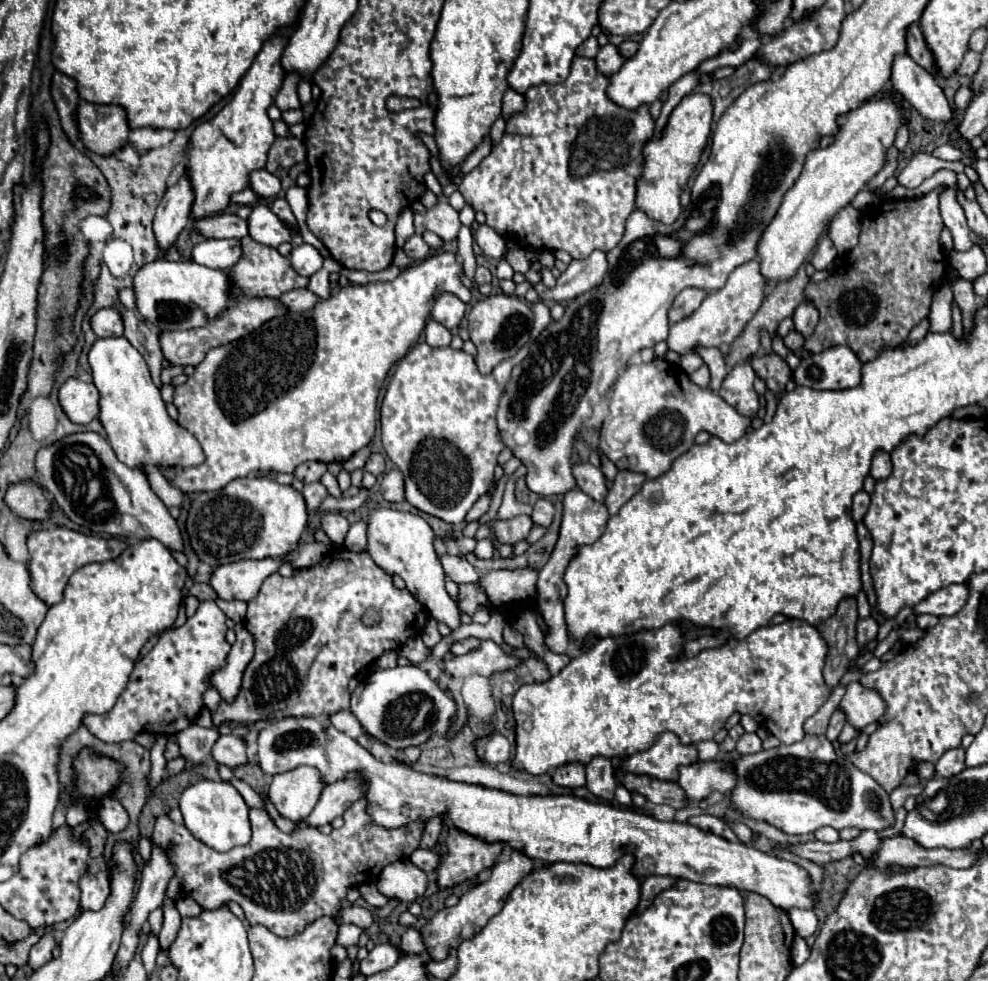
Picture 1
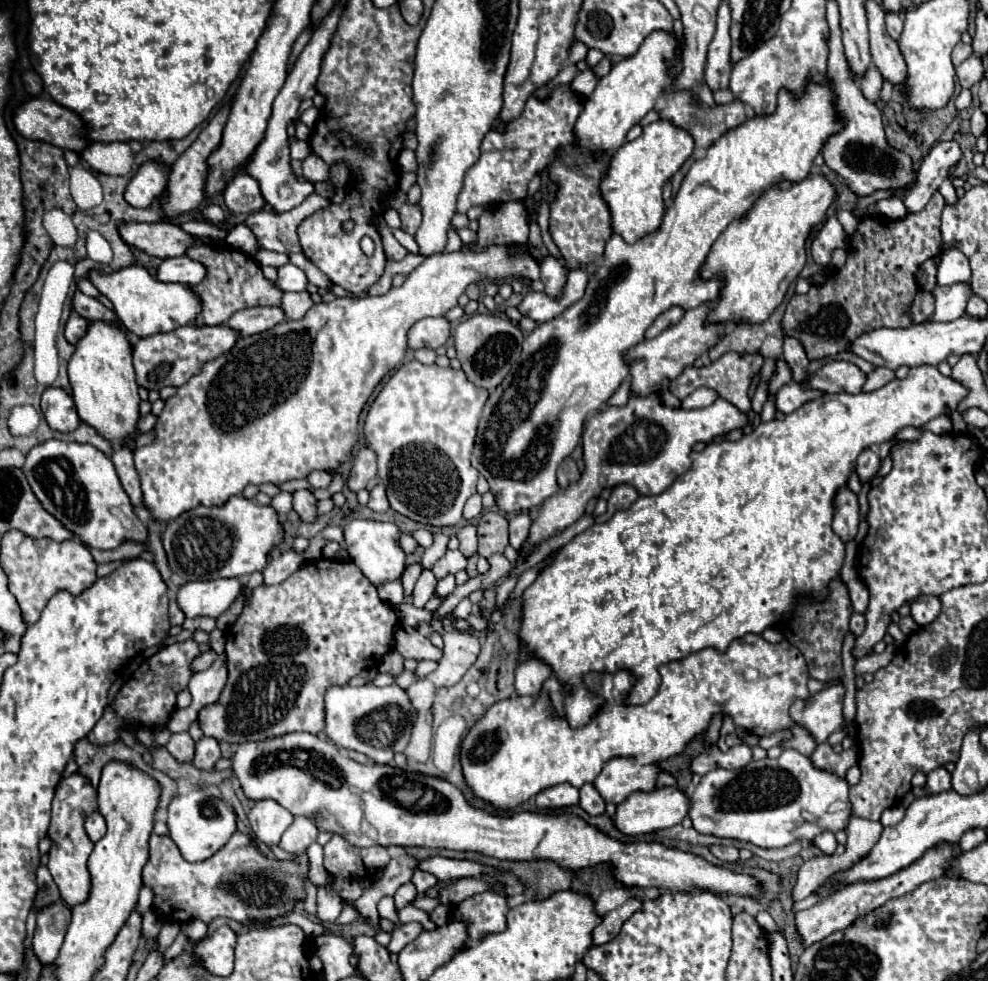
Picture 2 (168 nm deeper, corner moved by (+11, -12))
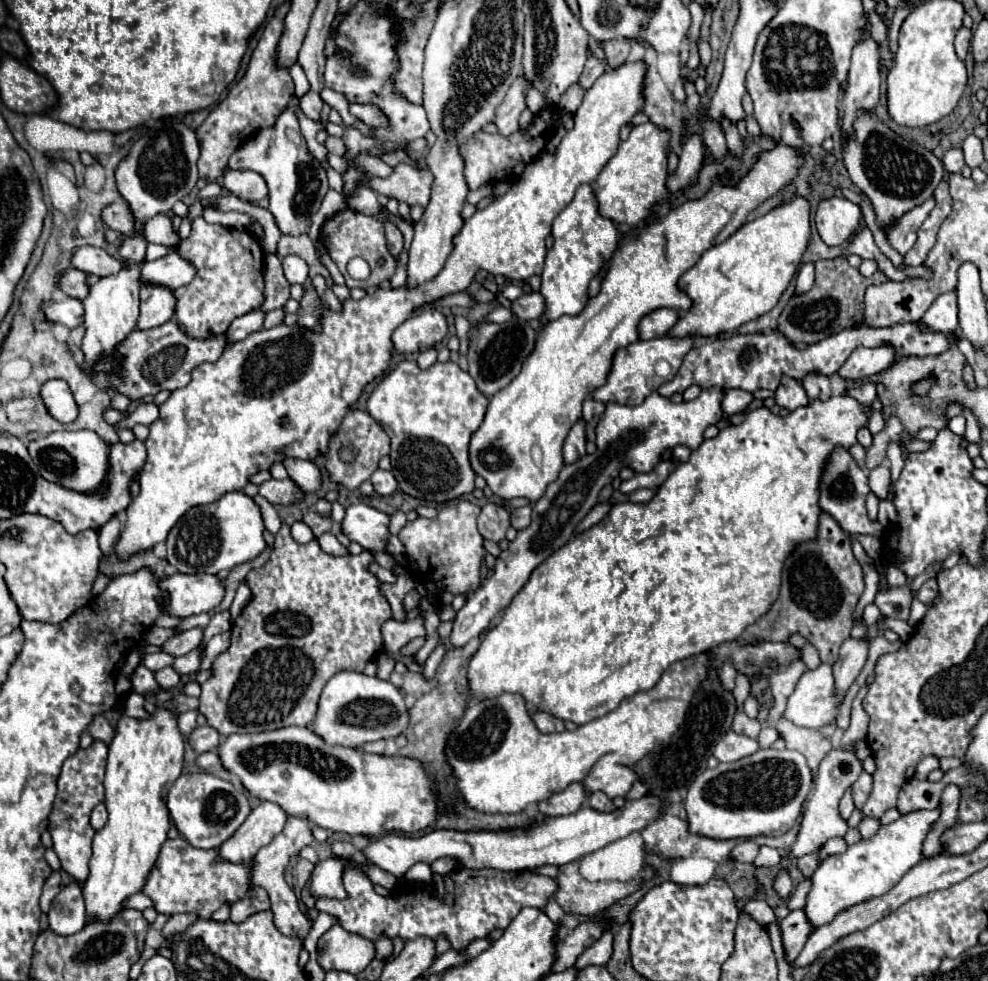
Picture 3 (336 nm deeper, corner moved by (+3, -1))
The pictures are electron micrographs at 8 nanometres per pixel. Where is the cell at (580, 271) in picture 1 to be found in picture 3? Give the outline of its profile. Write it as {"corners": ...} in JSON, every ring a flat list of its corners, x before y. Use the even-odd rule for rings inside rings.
{"corners":[[529,293,521,295,517,301,513,301,511,311,515,317,529,321,529,319,539,319,543,315,543,297,541,293]]}

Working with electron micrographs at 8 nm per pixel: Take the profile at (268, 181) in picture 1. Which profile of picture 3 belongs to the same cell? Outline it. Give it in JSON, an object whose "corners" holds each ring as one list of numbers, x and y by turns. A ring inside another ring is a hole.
{"corners":[[225,169,223,187,243,201,261,201,267,197,267,185,255,171,233,171]]}

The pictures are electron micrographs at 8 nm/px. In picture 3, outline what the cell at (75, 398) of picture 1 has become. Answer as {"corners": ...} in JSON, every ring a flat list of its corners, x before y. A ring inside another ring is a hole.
{"corners":[[51,379,41,387,41,399,53,419,59,423,71,423,77,417,77,403,69,385,61,379]]}

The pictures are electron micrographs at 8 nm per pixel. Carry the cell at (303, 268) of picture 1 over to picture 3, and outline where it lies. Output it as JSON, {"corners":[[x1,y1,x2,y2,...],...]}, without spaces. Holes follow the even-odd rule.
{"corners":[[287,255,281,259,281,265,283,265,283,273,285,273,285,279,293,285,293,283,303,283,307,277,309,277,309,267,307,263,297,257,297,255]]}

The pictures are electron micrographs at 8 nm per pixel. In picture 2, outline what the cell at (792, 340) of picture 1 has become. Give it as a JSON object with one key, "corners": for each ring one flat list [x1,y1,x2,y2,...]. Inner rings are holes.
{"corners":[[777,358,775,362,775,372,769,380,769,392,777,392,783,384,789,384,791,382,791,368,787,366,787,362,783,358]]}

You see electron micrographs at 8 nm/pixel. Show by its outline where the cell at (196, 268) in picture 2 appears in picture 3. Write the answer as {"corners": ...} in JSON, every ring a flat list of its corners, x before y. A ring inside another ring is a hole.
{"corners":[[173,251,171,255,163,259,147,261,141,273,143,273,143,281,149,285,163,285,167,289,179,289,195,277,195,267,183,257,179,257,177,251]]}

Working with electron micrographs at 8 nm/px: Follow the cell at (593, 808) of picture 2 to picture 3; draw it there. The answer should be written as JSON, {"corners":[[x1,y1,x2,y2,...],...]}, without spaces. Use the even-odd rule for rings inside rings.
{"corners":[[591,793,591,797,589,797,589,805,593,807,593,809,597,809,597,811,613,811,615,809,615,805,613,805,613,801,605,795,605,793]]}

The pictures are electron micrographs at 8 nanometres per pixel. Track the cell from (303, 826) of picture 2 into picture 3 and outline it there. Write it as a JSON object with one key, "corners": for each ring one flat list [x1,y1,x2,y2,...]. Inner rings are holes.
{"corners":[[289,817,285,827,283,827,283,831,269,845,259,849,259,853,249,863,249,885,259,885,259,887,263,887,269,893,275,927,283,935,291,935,291,937,299,937,299,939,307,937,307,933,311,929,311,921,299,909,299,901,297,901,295,893,291,891,291,887,287,885,287,881,283,879,283,873,285,873,285,867,289,865,289,859,297,857,297,853,305,845,311,845,311,843,313,843,313,835,311,835,311,829,309,829,309,821,307,819,299,819,299,817]]}

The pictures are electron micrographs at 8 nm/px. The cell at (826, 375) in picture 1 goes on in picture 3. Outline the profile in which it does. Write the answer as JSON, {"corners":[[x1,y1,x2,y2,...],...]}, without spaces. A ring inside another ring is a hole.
{"corners":[[891,345,857,347,839,369,839,375,845,379,869,377,887,369,893,361,895,361,895,349]]}

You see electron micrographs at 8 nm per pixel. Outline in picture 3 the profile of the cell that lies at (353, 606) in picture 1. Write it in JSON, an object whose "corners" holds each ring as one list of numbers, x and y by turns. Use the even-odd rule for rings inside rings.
{"corners":[[281,525,269,561,247,573,245,583,251,587,253,599,231,629,231,645,215,657,211,677,201,685,199,711,219,735,259,733,291,725,309,727,323,685,339,671,361,673,365,665,383,651,379,627,391,619,391,607,379,593,379,579,367,569,371,561,373,555,369,551,333,557,319,547,317,539,301,545,291,537,289,525]]}

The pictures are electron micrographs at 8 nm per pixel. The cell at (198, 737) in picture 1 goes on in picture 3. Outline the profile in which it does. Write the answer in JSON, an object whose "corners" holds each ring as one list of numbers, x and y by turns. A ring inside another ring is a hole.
{"corners":[[185,711,185,713,179,715,179,729,181,729,181,733,183,733,185,737,197,727,197,723,195,723,197,715,199,715,199,711]]}

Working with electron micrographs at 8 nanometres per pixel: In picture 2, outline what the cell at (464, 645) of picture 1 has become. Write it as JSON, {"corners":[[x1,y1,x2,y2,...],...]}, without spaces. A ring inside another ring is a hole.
{"corners":[[399,624,397,632,395,632,395,650,403,658,415,658,415,660,439,662,443,656,441,648,435,648,423,634,419,634,417,630,413,630,405,624]]}

